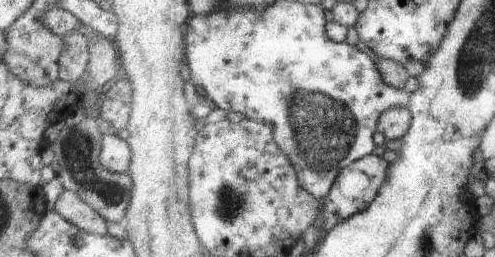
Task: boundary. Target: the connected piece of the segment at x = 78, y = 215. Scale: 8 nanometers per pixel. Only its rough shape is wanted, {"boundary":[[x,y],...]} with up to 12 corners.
{"boundary":[[62,190],[54,210],[82,231],[108,234],[105,219]]}

